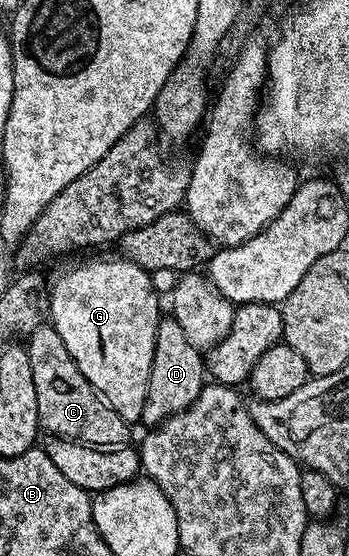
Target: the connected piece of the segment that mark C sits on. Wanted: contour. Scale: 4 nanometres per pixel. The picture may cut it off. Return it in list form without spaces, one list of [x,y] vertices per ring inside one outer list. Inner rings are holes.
[[[52,325],[36,328],[25,344],[28,361],[32,365],[32,382],[36,385],[36,409],[38,422],[43,432],[60,439],[72,439],[95,449],[117,449],[127,442],[132,431],[106,404],[106,400],[86,380],[76,365],[68,345],[60,341],[60,333]]]

